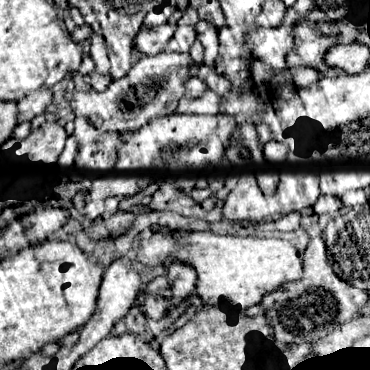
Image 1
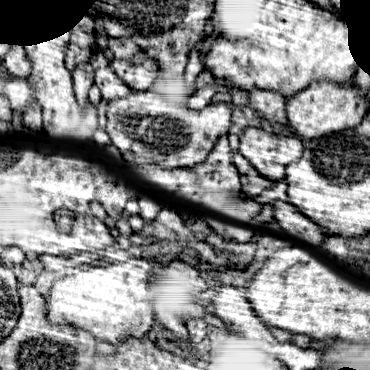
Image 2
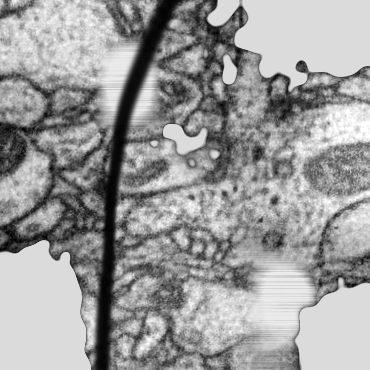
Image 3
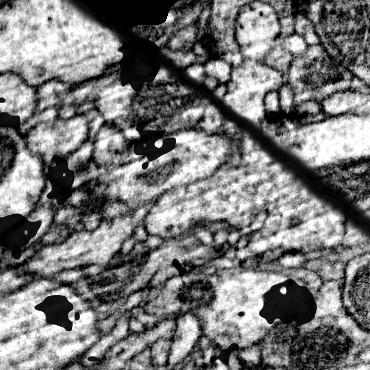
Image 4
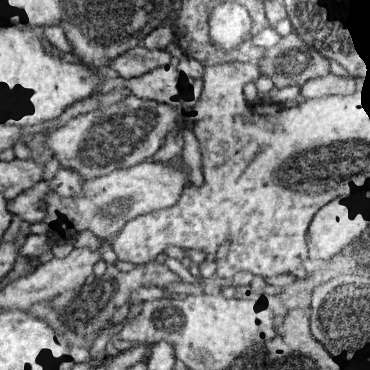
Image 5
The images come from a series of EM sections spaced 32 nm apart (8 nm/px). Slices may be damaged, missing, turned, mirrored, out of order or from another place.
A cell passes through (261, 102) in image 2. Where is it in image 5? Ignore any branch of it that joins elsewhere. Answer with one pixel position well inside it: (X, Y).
(6, 136)

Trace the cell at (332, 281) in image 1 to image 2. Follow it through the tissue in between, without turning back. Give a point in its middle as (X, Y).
(55, 357)

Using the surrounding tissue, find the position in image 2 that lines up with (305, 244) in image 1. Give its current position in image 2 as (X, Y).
(37, 288)

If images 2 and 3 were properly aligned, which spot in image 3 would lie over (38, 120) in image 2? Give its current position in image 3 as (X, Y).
(273, 92)

